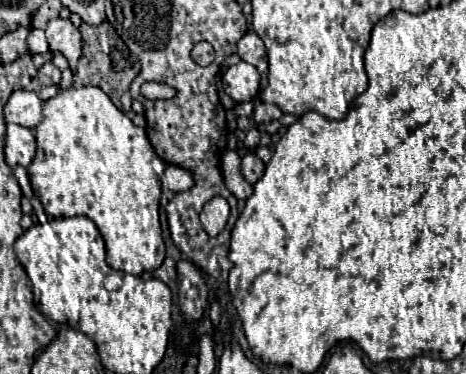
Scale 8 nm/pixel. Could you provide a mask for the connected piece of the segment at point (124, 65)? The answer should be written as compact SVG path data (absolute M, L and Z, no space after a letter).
M103 22L99 26L89 26L89 24L81 24L79 26L81 36L83 36L83 54L79 58L77 64L77 74L75 74L75 88L81 86L97 86L101 88L111 102L121 110L121 112L131 112L131 94L129 94L129 86L135 80L135 76L141 72L141 64L139 58L125 46L125 42L119 38L119 34L115 32L115 28L109 22Z

